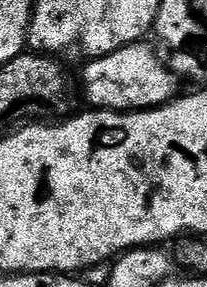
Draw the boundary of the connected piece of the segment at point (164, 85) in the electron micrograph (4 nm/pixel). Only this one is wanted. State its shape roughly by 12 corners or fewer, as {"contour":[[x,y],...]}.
{"contour":[[148,42],[87,61],[91,107],[141,112],[176,99]]}

